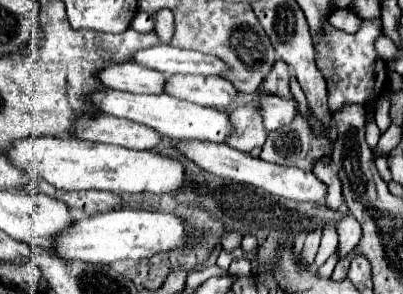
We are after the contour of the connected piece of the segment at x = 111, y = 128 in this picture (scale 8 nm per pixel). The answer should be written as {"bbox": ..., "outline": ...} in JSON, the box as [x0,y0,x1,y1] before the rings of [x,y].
{"bbox":[74,114,162,150],"outline":[[[100,114],[92,120],[80,118],[78,126],[74,128],[74,136],[92,142],[118,144],[134,150],[152,150],[162,142],[162,136],[154,128],[110,114]]]}

